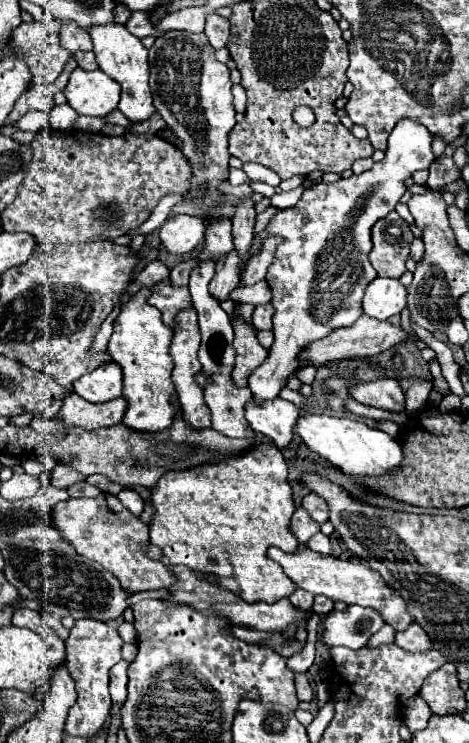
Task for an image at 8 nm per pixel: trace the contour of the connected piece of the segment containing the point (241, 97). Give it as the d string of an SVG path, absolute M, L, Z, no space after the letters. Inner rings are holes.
M234 85L232 87L232 95L234 95L236 111L238 113L244 113L244 109L246 109L246 93L244 93L244 87L242 85Z

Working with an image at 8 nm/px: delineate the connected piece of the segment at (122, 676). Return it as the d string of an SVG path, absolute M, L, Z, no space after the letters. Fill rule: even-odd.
M120 661L118 665L114 665L114 669L110 669L110 695L114 703L126 701L126 683L128 683L126 669L128 669L126 661Z

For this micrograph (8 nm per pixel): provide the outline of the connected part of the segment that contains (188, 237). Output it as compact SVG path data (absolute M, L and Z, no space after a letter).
M174 215L160 227L162 245L176 255L192 251L204 239L206 223L194 215Z

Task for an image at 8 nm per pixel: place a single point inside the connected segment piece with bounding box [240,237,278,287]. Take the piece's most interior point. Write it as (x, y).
(254, 271)

